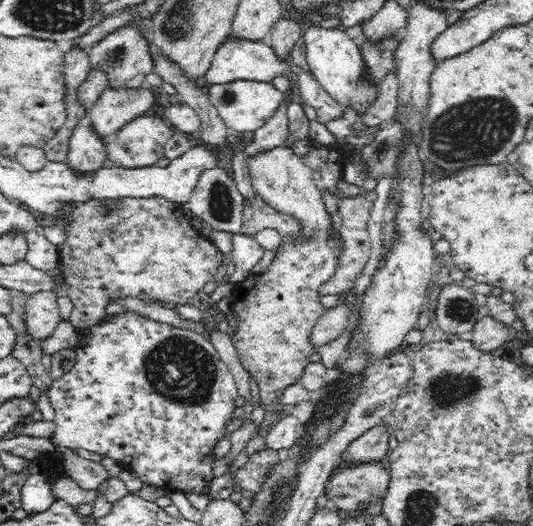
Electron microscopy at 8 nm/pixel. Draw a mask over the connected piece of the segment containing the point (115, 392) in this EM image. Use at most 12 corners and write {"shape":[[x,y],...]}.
{"shape":[[82,330],[56,446],[210,489],[235,377],[200,332]]}

